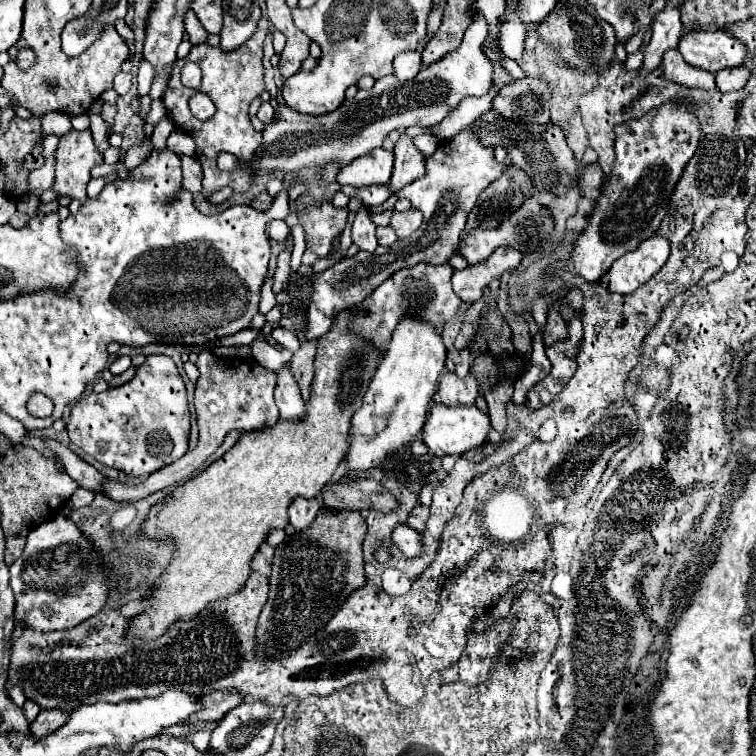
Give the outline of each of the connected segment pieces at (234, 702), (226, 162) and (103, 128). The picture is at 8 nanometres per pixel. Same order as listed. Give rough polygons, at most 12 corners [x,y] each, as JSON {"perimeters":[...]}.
{"perimeters":[[[227,689],[203,695],[205,707],[189,723],[223,719],[243,701]],[[229,153],[217,157],[221,171],[233,171],[239,163],[237,157],[229,157]],[[89,113],[91,133],[99,151],[109,147],[107,123],[99,113]]]}

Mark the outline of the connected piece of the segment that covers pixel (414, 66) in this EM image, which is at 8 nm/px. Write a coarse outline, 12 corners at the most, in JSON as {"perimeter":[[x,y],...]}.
{"perimeter":[[407,51],[393,61],[393,75],[407,83],[421,71],[421,53]]}

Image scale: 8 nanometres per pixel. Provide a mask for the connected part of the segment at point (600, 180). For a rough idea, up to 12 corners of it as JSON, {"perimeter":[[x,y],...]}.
{"perimeter":[[599,163],[585,167],[579,177],[583,197],[601,195],[605,173]]}

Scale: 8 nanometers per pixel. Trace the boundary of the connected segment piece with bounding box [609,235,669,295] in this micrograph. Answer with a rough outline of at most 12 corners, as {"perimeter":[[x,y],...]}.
{"perimeter":[[653,235],[609,269],[611,293],[633,293],[667,261],[669,241]]}

